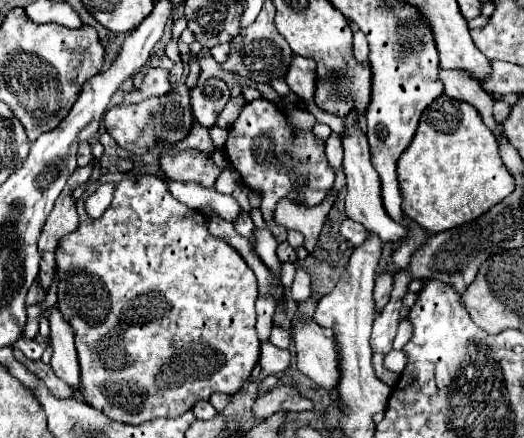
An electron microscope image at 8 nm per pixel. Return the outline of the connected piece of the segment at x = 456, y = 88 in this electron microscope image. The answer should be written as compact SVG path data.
M448 69L442 71L442 83L444 83L444 93L450 95L452 99L458 101L466 101L470 105L474 105L482 117L482 121L486 123L486 127L494 133L494 137L500 141L500 133L502 129L498 129L498 121L494 121L492 115L492 107L494 101L492 97L478 85L476 79L472 79L466 71L460 69Z

